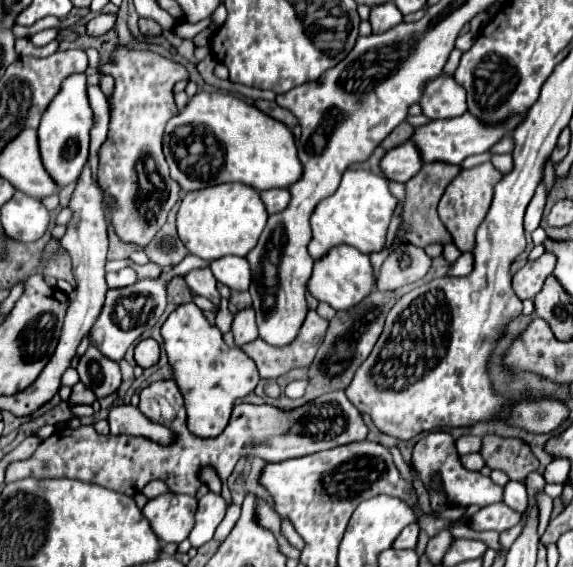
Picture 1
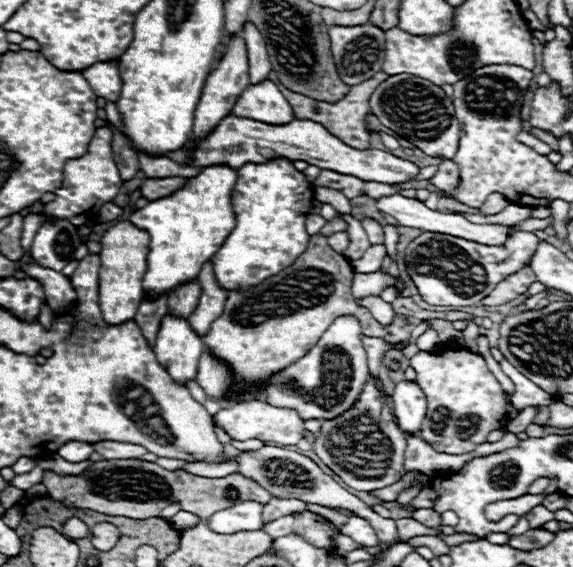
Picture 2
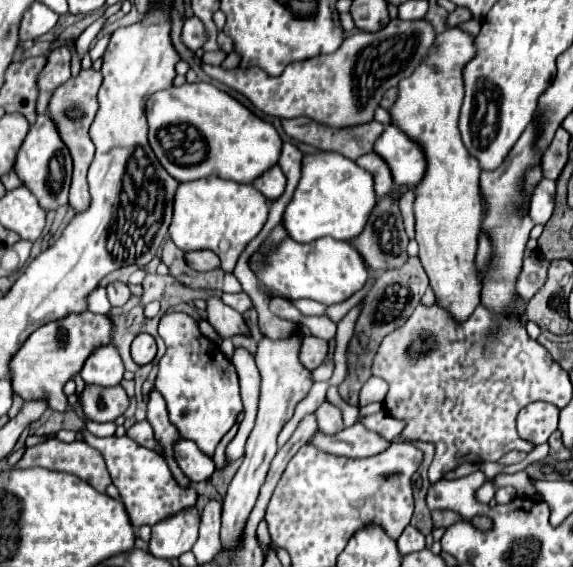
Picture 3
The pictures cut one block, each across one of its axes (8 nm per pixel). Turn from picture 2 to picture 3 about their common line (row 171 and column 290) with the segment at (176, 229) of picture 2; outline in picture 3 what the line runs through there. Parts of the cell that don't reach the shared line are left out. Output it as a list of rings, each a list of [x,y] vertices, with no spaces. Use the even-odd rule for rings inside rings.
[[[334,152],[306,154],[302,160],[302,178],[296,186],[292,202],[284,212],[284,224],[290,232],[290,238],[304,244],[322,236],[352,240],[362,234],[362,228],[366,226],[376,202],[378,198],[372,176],[356,162],[346,160],[346,156],[338,156]]]

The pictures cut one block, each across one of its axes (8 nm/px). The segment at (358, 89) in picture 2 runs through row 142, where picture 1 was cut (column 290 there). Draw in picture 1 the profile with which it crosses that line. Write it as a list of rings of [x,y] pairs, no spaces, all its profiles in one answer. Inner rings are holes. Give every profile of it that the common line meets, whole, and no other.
[[[308,312],[298,340],[290,348],[270,348],[256,340],[242,348],[258,366],[262,378],[278,378],[292,368],[308,368],[318,352],[320,342],[328,330],[328,320],[320,318],[316,312]]]

